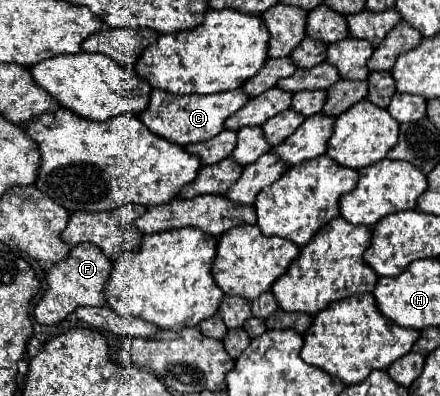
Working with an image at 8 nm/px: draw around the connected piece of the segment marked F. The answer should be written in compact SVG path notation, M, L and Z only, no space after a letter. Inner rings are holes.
M79 244L71 248L71 256L65 262L55 264L47 272L47 290L45 296L35 306L35 320L39 324L59 324L79 306L105 306L105 282L111 276L113 262L93 244Z

